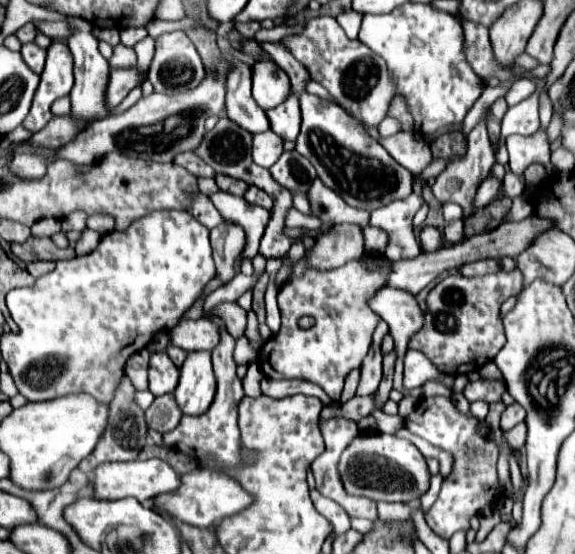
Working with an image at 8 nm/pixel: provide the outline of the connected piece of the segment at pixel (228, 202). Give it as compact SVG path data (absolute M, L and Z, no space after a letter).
M221 190L211 196L211 202L227 222L239 224L245 230L247 244L245 244L243 254L237 258L237 272L239 272L241 262L245 258L253 260L257 256L257 246L265 232L265 226L269 220L269 210L265 210L261 206L251 206L251 204L247 204L245 198L239 198L239 196L221 192Z

